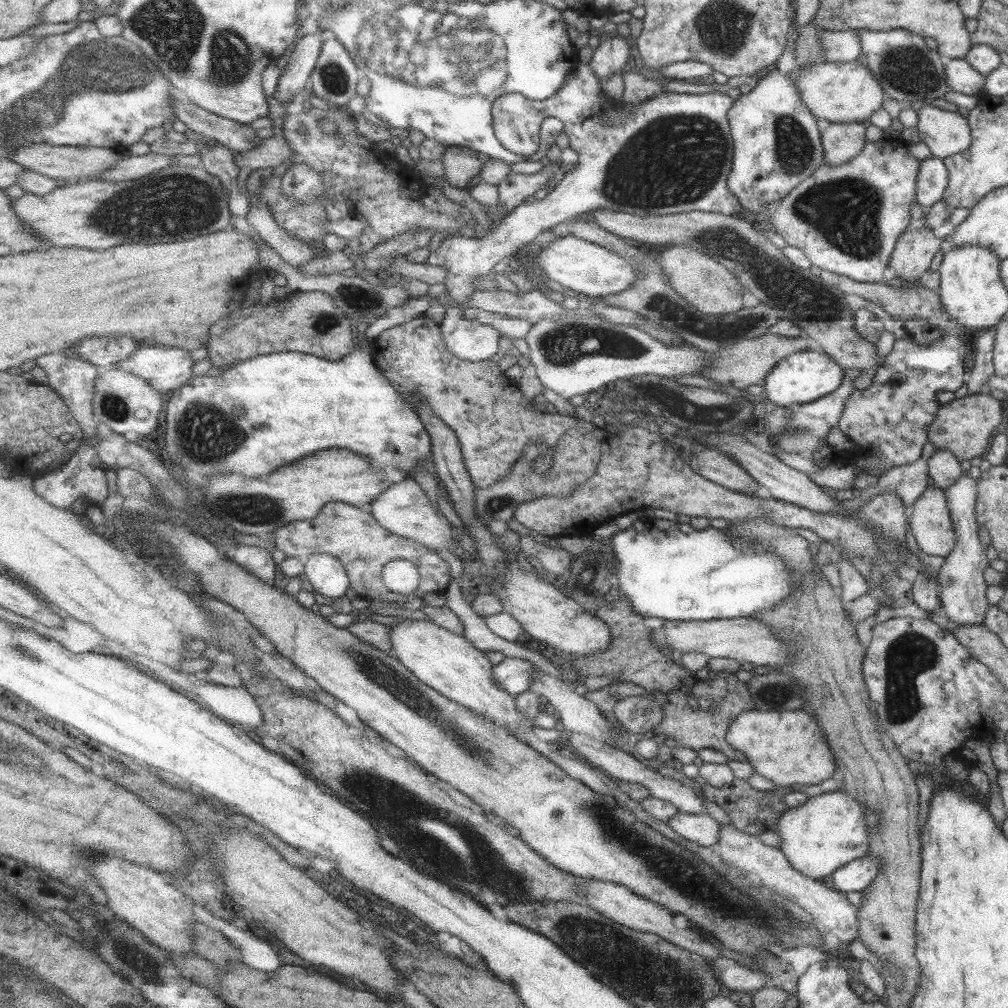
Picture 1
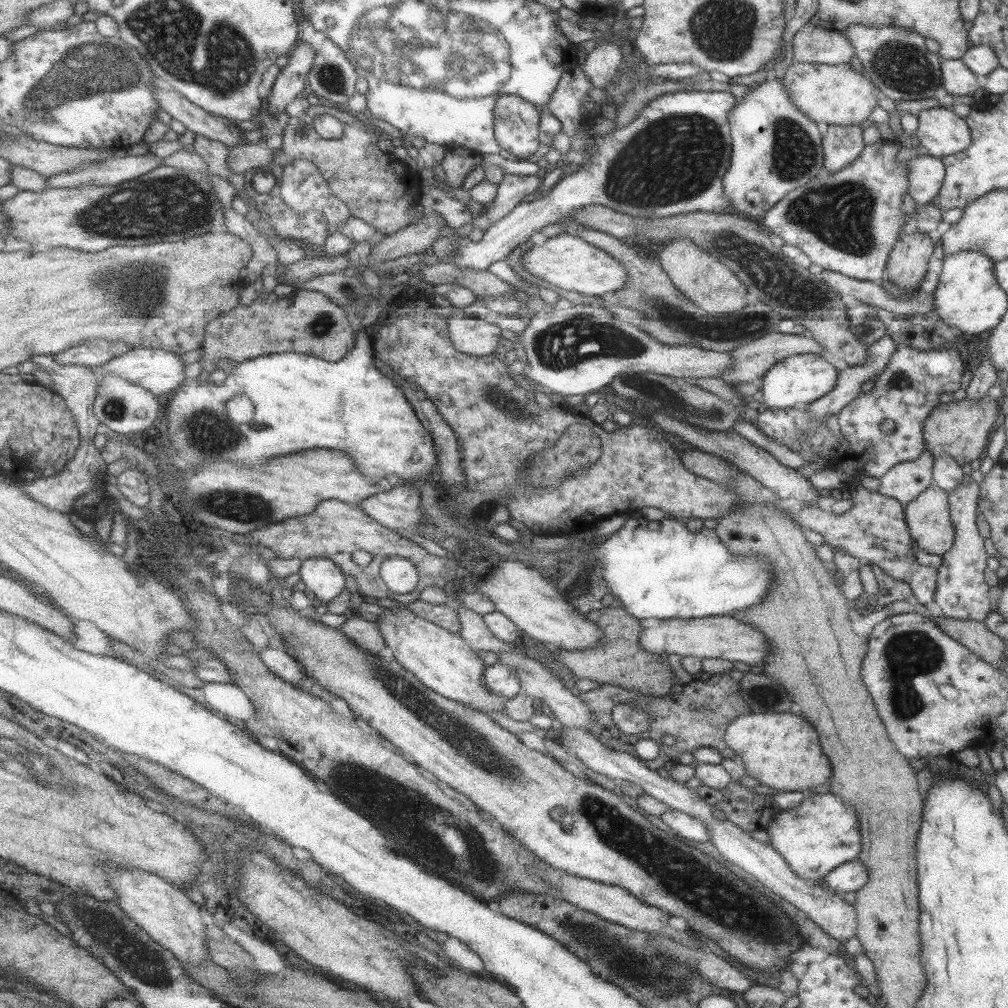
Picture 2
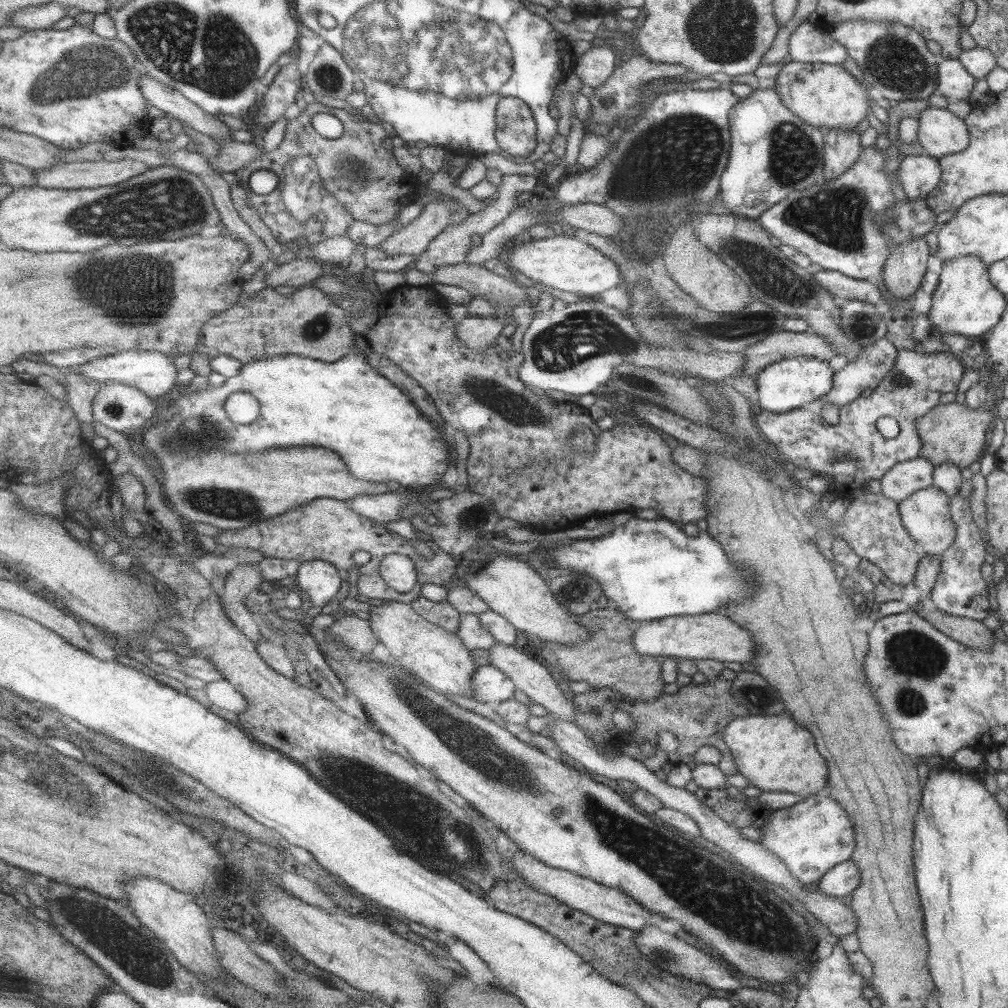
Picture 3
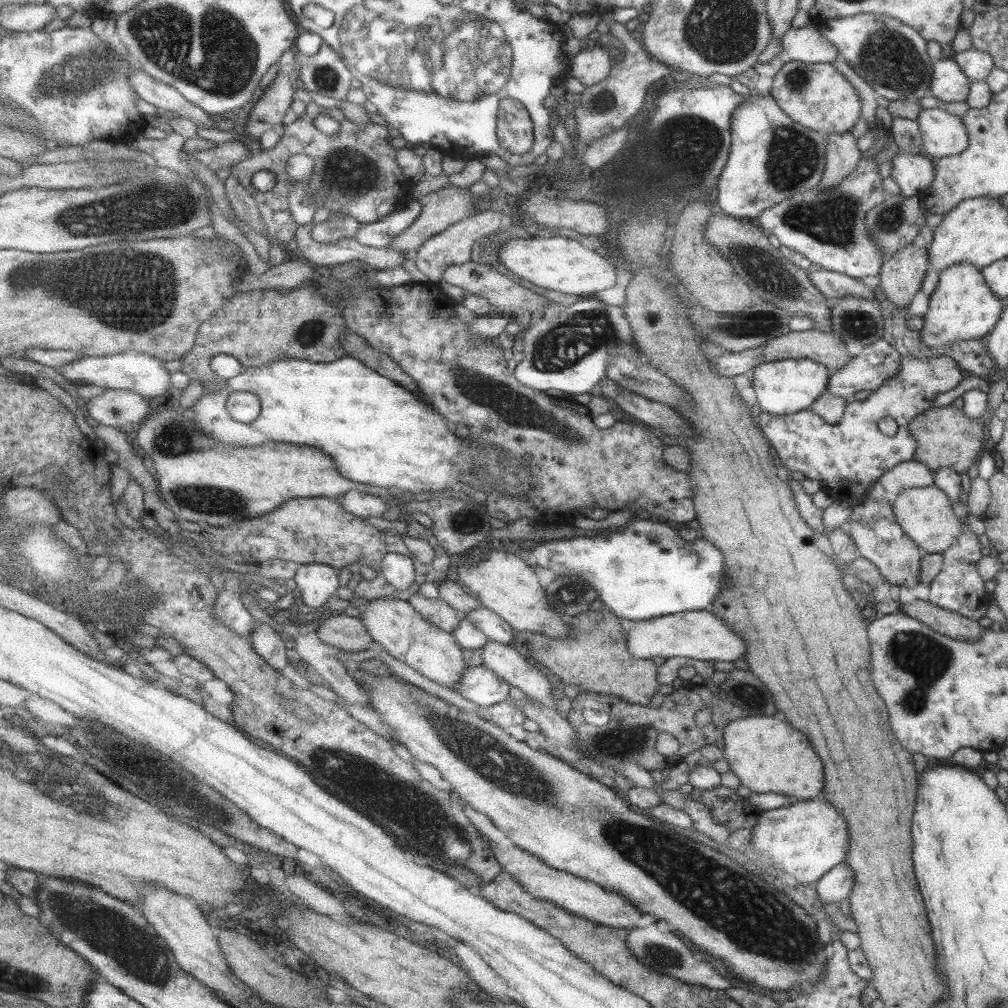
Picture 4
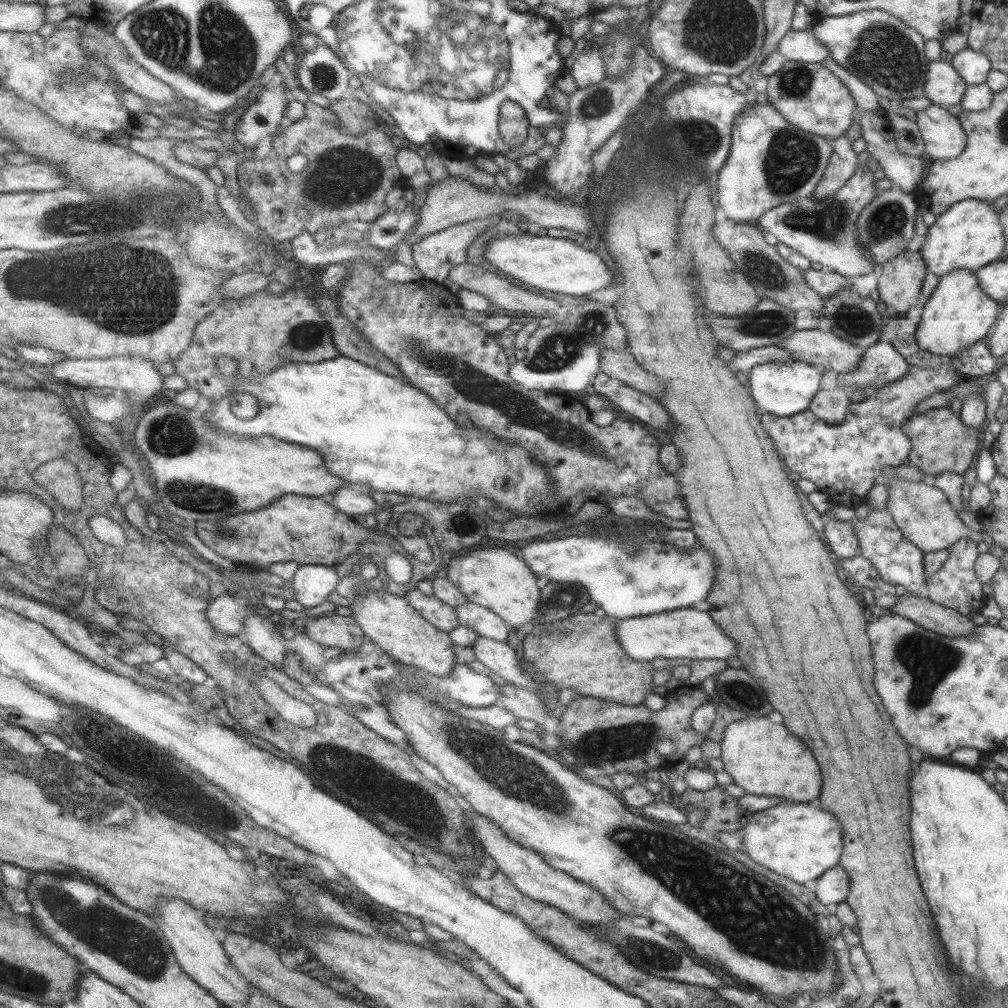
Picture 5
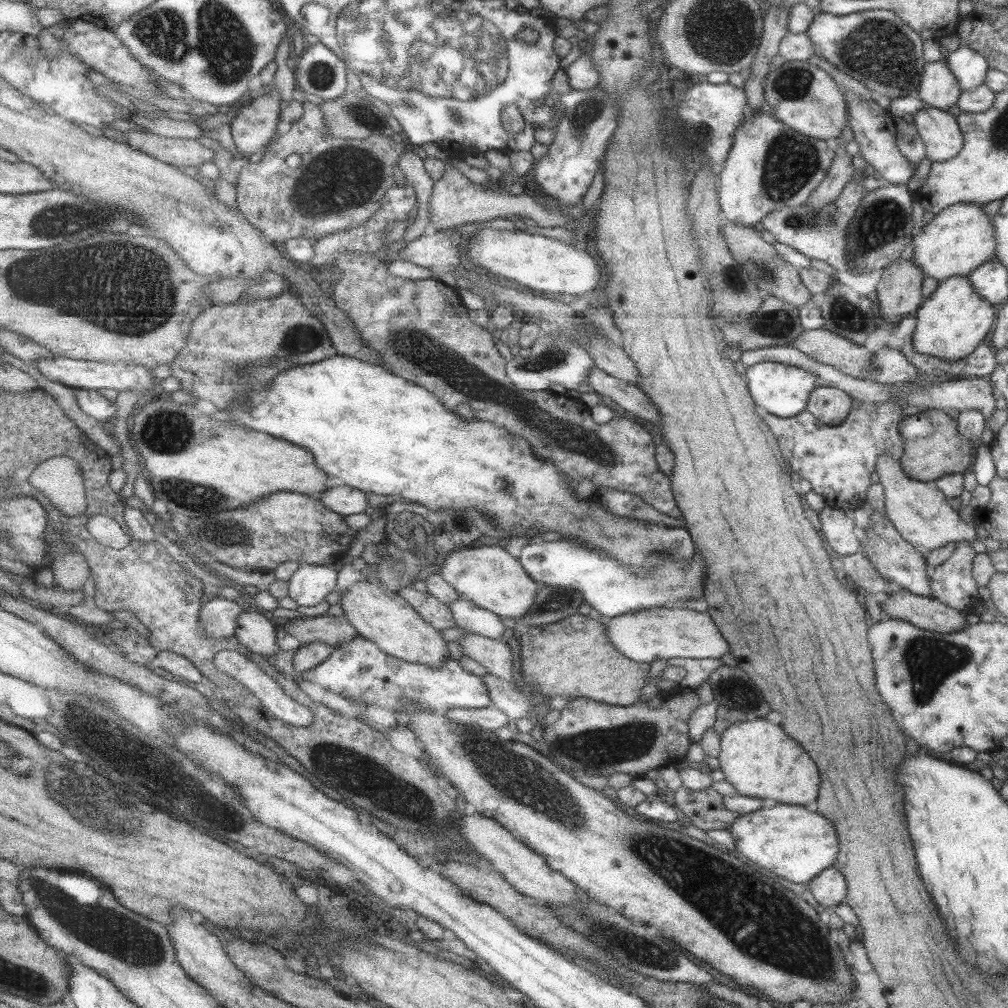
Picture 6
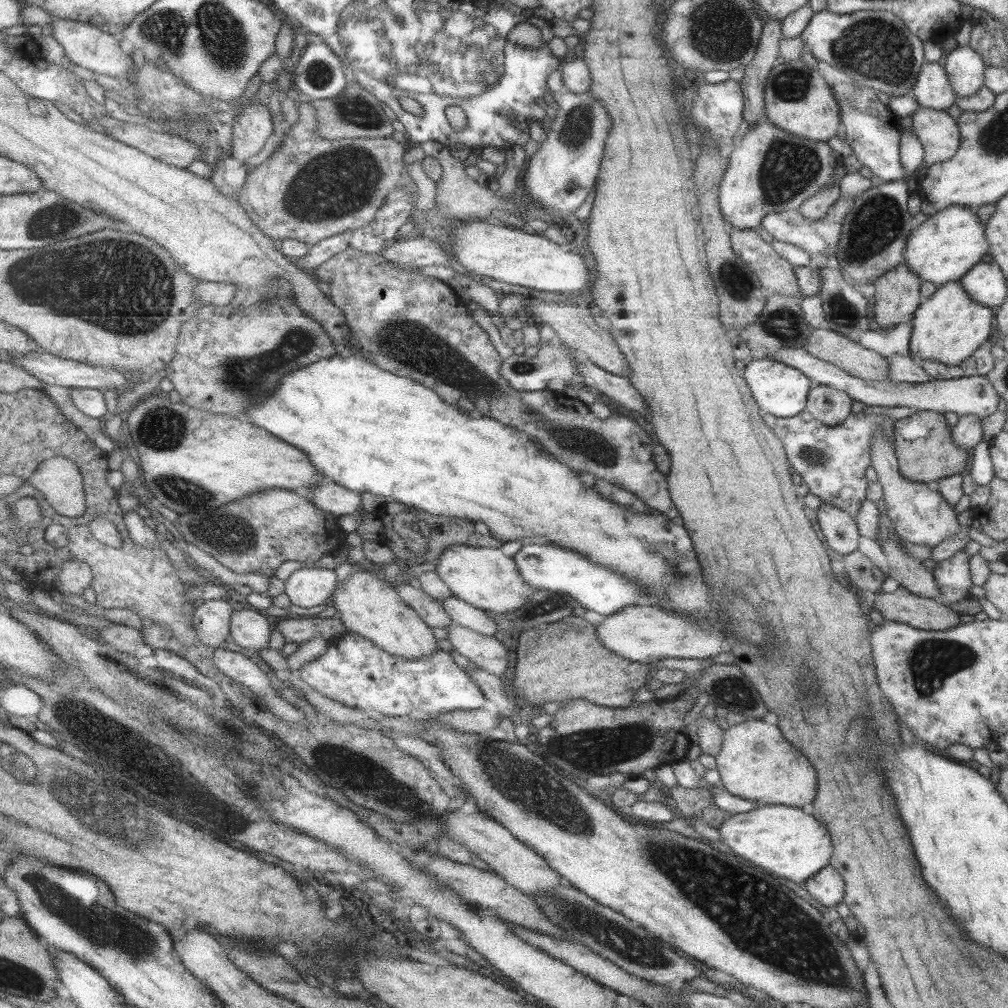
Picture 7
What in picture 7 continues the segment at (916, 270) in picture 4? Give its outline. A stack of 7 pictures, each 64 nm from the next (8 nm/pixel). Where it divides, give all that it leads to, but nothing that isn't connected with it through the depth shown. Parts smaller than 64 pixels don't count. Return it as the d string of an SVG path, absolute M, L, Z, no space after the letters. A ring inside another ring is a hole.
M907 264L888 269L873 283L876 287L873 317L880 329L890 329L913 319L914 313L922 304L922 280Z

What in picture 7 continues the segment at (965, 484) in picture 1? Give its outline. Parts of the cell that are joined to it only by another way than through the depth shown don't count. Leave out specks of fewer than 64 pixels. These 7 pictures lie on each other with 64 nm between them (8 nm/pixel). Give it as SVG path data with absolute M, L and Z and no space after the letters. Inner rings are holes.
M966 547L952 558L937 564L931 573L938 583L938 590L942 597L942 604L958 604L968 600L972 586L970 573L970 557L966 554Z

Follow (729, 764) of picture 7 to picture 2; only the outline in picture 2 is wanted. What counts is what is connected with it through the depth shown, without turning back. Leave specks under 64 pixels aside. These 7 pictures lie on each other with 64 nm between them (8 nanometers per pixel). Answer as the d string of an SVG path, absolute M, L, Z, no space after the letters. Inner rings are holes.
M796 710L764 714L751 711L744 712L728 725L723 739L737 754L736 758L743 762L748 776L756 778L762 786L770 786L776 791L798 791L808 794L814 791L817 786L829 782L832 776L832 767L827 756L822 754L818 733Z

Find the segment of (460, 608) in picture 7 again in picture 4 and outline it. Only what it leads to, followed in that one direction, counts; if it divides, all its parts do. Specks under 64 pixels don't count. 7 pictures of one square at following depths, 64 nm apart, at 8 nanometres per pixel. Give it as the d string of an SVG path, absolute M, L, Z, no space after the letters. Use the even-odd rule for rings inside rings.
M478 608L474 612L465 614L464 619L476 623L492 640L509 645L517 629L513 627L501 614L494 612L490 608Z

